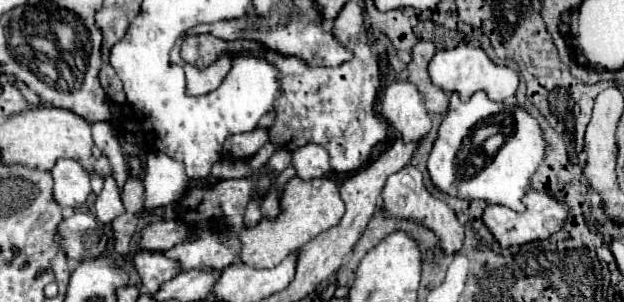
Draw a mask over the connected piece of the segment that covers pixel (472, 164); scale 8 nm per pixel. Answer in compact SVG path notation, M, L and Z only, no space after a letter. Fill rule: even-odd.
M453 93L431 147L427 169L433 185L451 197L481 199L521 213L525 209L521 197L529 191L531 175L543 161L545 149L547 141L539 123L521 107L513 107L509 113L509 105L489 101L485 93L473 93L469 101L461 101ZM497 133L503 135L503 145L487 151L485 141Z

